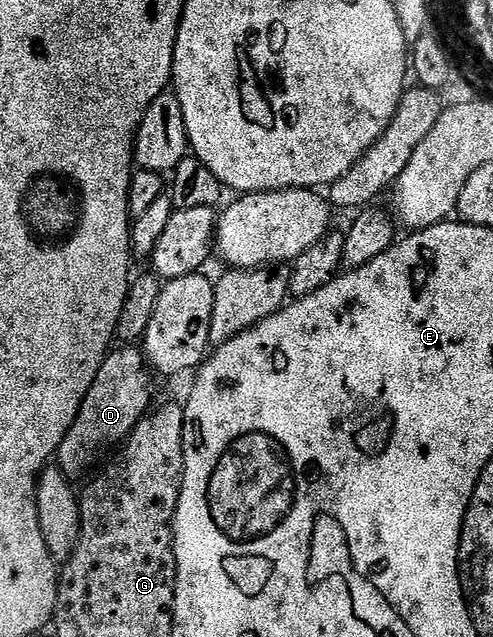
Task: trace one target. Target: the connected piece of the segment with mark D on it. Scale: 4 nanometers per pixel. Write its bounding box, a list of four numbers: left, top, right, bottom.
[58,346,152,478]

